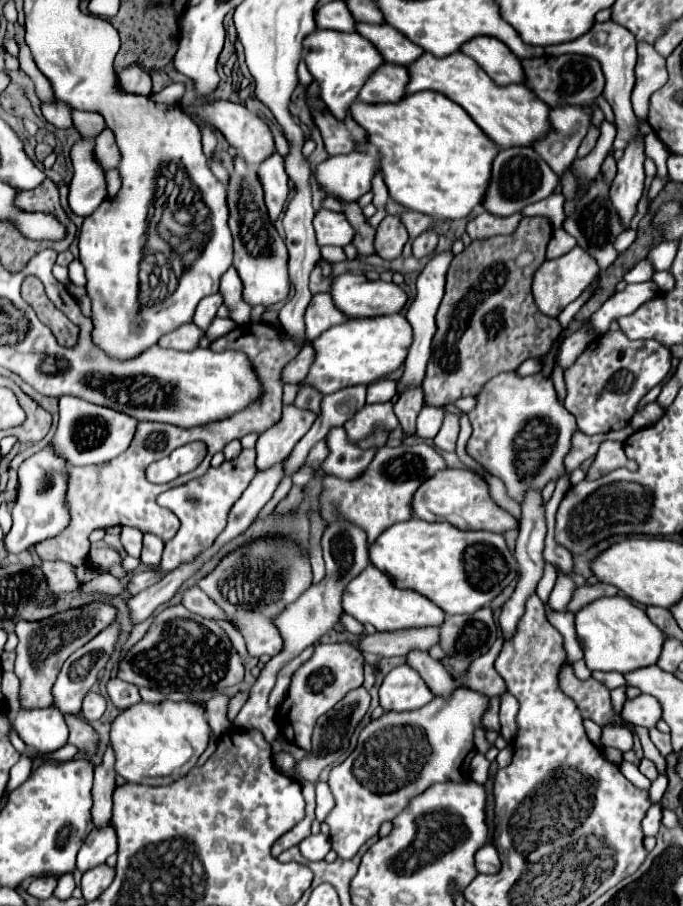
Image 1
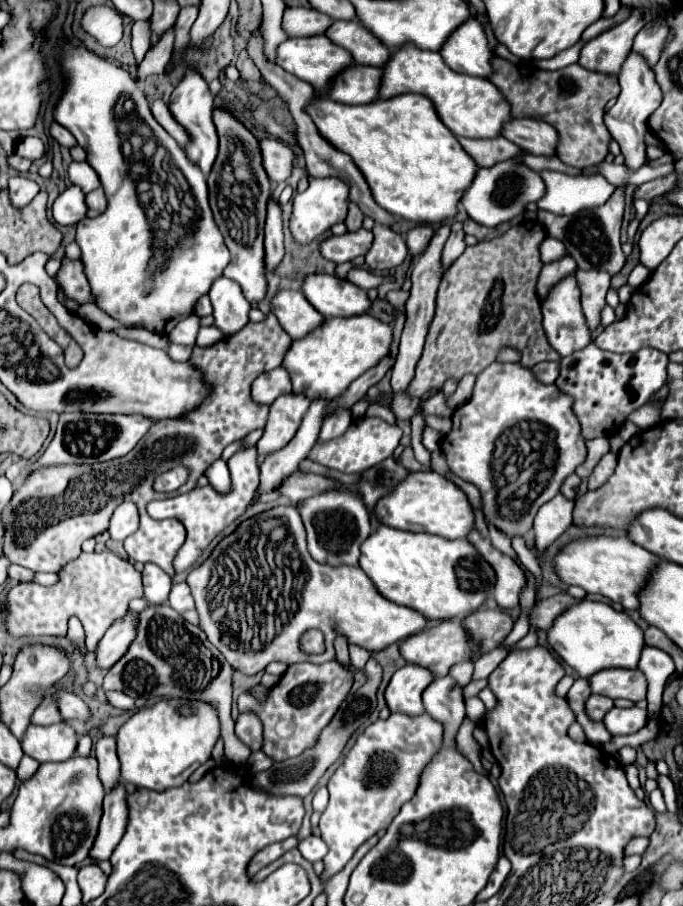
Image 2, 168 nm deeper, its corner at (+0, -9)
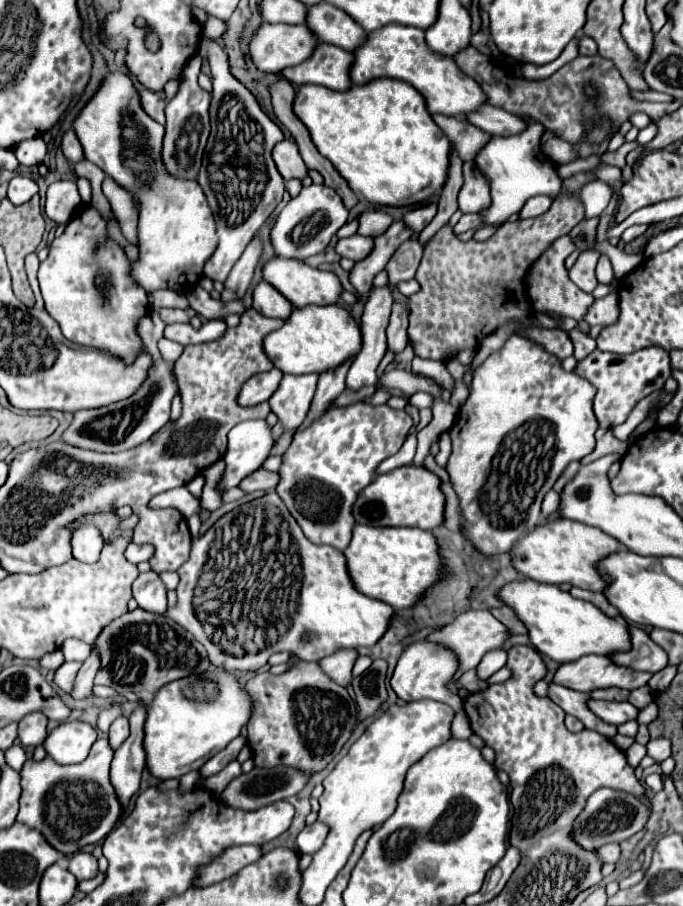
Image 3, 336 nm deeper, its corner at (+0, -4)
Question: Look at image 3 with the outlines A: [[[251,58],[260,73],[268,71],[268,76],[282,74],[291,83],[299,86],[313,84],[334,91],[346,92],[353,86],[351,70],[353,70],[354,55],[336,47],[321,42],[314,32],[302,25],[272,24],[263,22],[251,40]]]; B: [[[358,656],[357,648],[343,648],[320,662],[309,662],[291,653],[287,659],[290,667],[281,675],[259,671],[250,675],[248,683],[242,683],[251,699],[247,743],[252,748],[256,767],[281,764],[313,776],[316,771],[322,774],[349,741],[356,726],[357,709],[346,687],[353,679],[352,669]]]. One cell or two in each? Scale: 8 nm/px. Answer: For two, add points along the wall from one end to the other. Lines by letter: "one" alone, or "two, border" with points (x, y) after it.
A: two, border (320, 41), (306, 60), (290, 66), (280, 73)
B: two, border (319, 662), (321, 669), (345, 688)

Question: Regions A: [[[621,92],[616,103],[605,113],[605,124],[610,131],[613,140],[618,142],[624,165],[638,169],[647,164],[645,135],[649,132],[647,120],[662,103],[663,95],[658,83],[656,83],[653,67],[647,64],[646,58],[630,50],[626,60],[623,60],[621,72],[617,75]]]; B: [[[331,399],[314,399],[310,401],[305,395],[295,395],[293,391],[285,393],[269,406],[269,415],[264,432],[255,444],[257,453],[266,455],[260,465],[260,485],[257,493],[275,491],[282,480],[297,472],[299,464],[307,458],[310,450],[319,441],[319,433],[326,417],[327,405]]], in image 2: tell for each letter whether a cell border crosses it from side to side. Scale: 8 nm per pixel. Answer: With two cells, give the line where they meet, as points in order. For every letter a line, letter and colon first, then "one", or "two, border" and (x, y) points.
A: one
B: two, border (311, 401), (292, 438), (283, 447), (266, 455)

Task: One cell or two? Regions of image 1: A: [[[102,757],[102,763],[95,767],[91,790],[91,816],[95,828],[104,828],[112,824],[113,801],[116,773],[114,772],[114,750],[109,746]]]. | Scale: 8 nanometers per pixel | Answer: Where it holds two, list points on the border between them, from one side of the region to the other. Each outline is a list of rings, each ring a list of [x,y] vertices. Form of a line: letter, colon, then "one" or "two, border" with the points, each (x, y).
A: one

